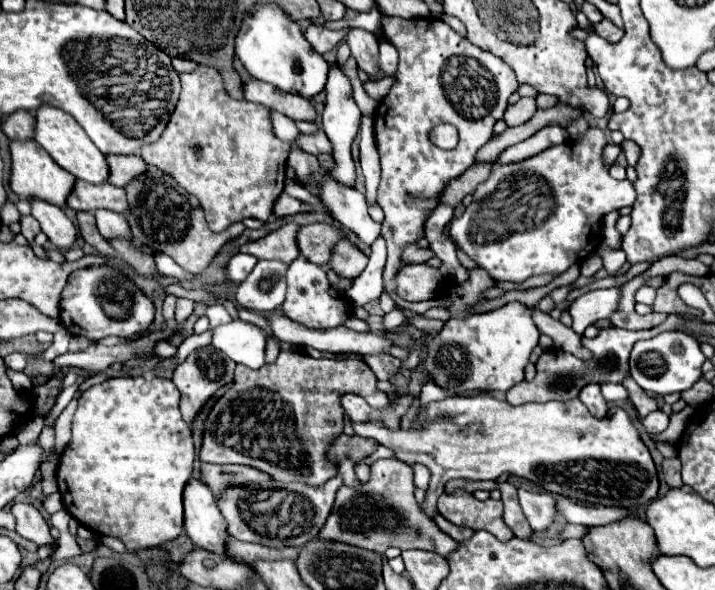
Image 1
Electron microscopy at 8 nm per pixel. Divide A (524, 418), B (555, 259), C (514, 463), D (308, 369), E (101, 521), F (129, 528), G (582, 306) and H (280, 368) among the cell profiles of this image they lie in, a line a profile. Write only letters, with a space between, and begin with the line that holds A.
A C
B
D H
E F
G

